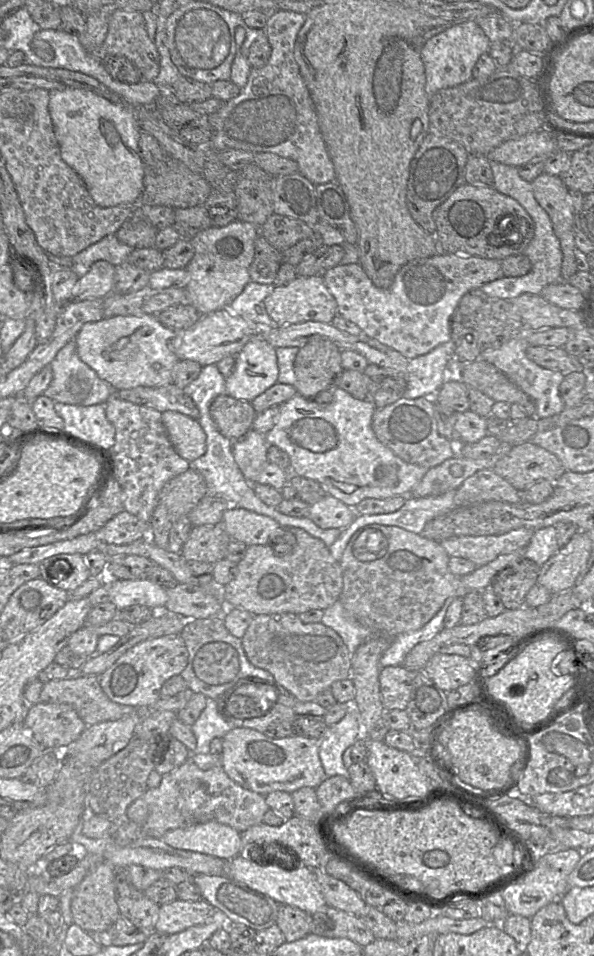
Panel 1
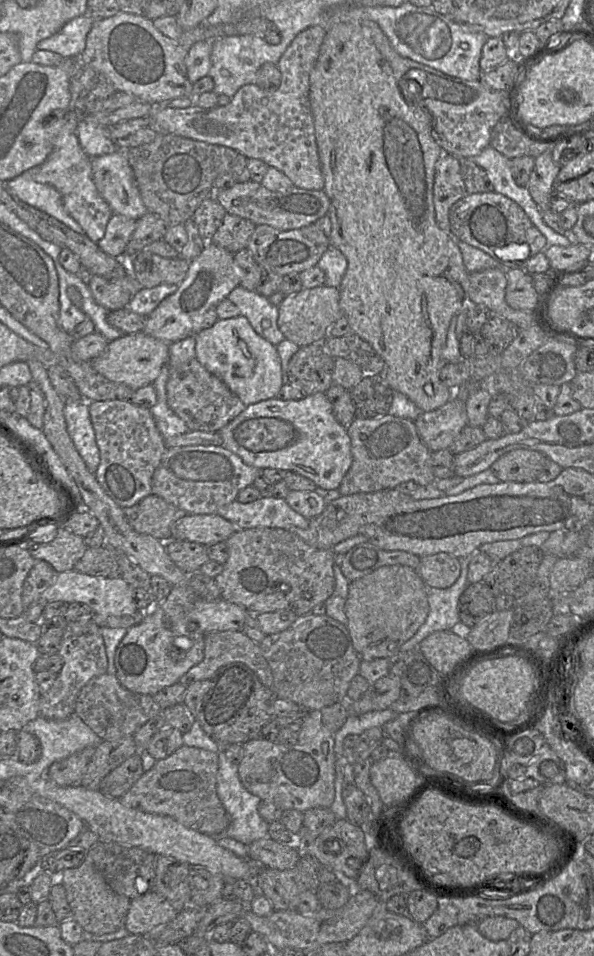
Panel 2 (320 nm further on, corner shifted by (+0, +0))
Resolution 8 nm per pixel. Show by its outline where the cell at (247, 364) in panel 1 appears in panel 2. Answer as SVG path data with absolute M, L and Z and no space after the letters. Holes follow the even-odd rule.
M246 317L218 319L213 326L195 334L196 359L222 380L245 406L275 398L283 385L276 347L259 336Z

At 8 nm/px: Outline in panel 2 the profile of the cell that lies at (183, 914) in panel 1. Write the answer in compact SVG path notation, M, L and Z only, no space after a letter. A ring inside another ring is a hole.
M151 892L131 899L125 928L130 934L149 935L171 922L178 913L163 896Z

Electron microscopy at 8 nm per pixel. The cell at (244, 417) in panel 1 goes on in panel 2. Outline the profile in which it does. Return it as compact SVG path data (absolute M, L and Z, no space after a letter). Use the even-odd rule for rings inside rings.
M196 358L169 367L166 396L169 408L185 422L190 431L219 432L246 407L222 380L206 370Z

